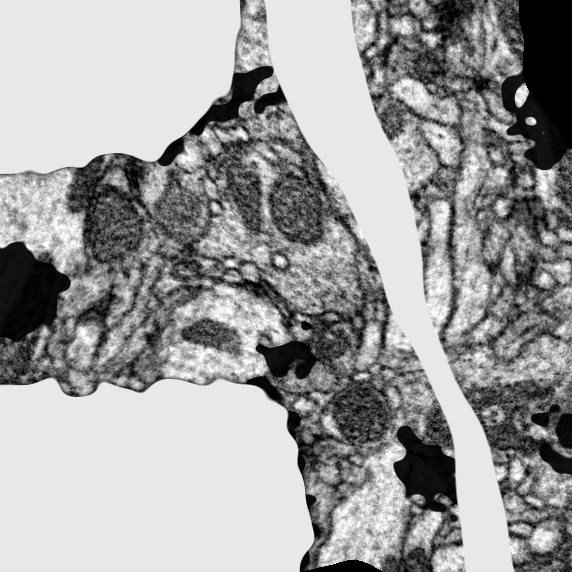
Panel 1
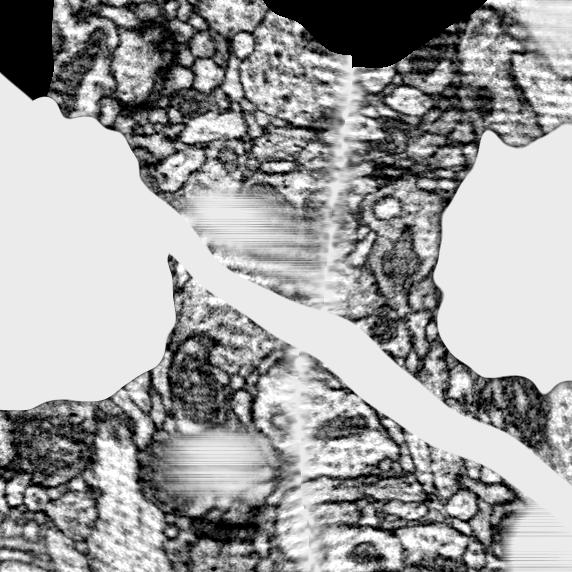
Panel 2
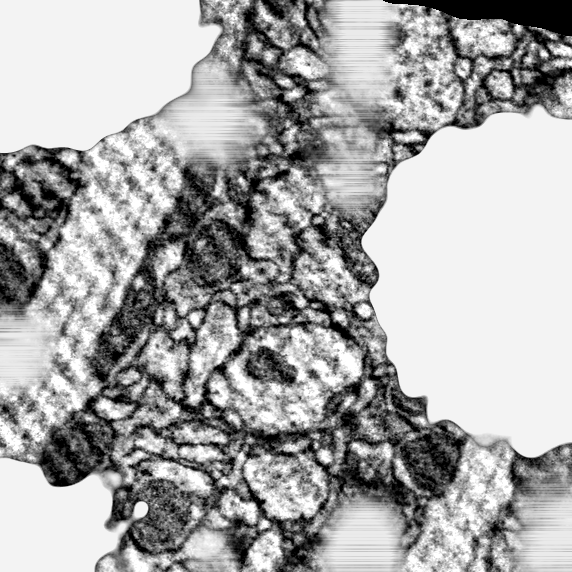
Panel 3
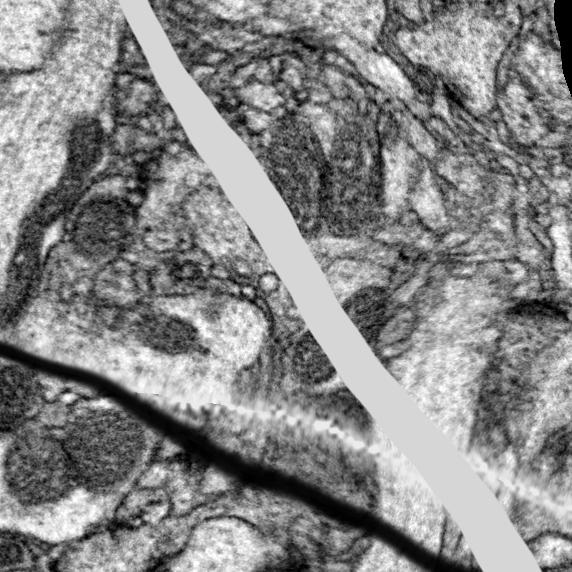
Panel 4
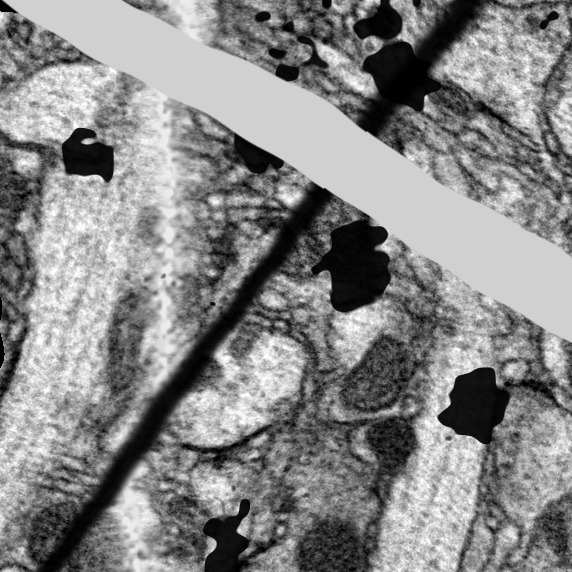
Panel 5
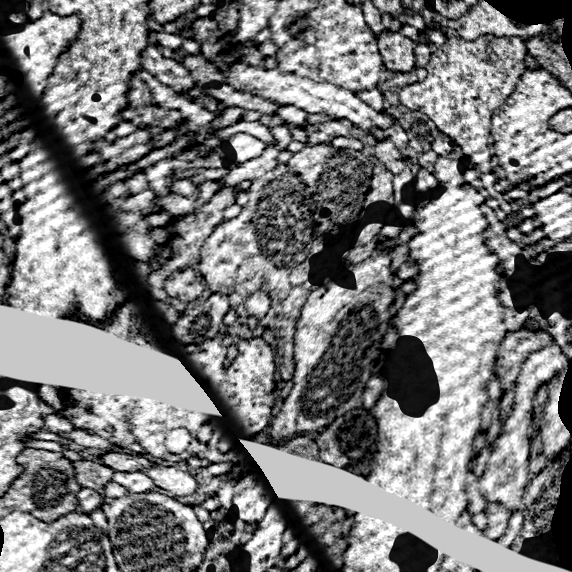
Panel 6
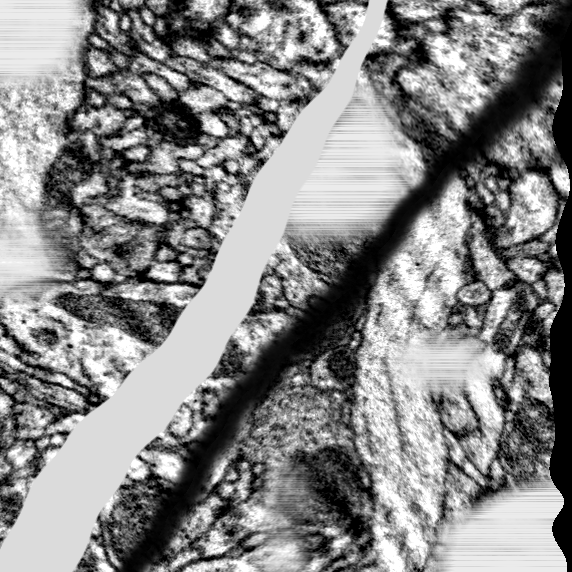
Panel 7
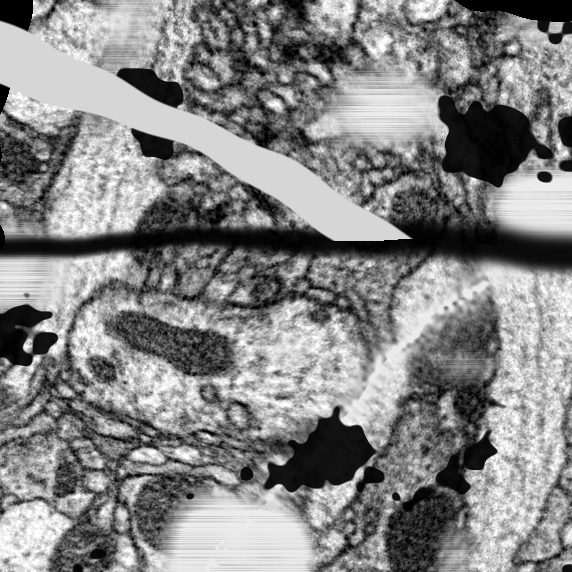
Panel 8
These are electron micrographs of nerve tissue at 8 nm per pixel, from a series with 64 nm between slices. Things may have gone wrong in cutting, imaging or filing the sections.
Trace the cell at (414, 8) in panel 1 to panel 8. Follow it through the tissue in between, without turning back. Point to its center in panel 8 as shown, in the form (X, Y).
(456, 54)

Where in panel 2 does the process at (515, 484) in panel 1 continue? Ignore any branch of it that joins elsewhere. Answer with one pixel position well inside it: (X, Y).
(15, 487)

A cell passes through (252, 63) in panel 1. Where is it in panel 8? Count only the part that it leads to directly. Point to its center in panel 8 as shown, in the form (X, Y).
(399, 53)

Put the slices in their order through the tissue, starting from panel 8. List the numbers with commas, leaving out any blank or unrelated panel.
8, 7, 6, 5, 4, 3, 2, 1

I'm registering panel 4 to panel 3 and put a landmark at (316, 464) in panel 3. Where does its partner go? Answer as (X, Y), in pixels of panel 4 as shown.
(247, 446)

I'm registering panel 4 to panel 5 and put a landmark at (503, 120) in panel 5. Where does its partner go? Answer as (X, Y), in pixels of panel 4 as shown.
(462, 105)

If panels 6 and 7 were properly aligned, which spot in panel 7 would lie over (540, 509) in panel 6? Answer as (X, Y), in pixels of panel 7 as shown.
(515, 467)

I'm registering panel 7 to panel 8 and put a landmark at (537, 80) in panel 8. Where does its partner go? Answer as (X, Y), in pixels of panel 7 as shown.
(482, 69)

